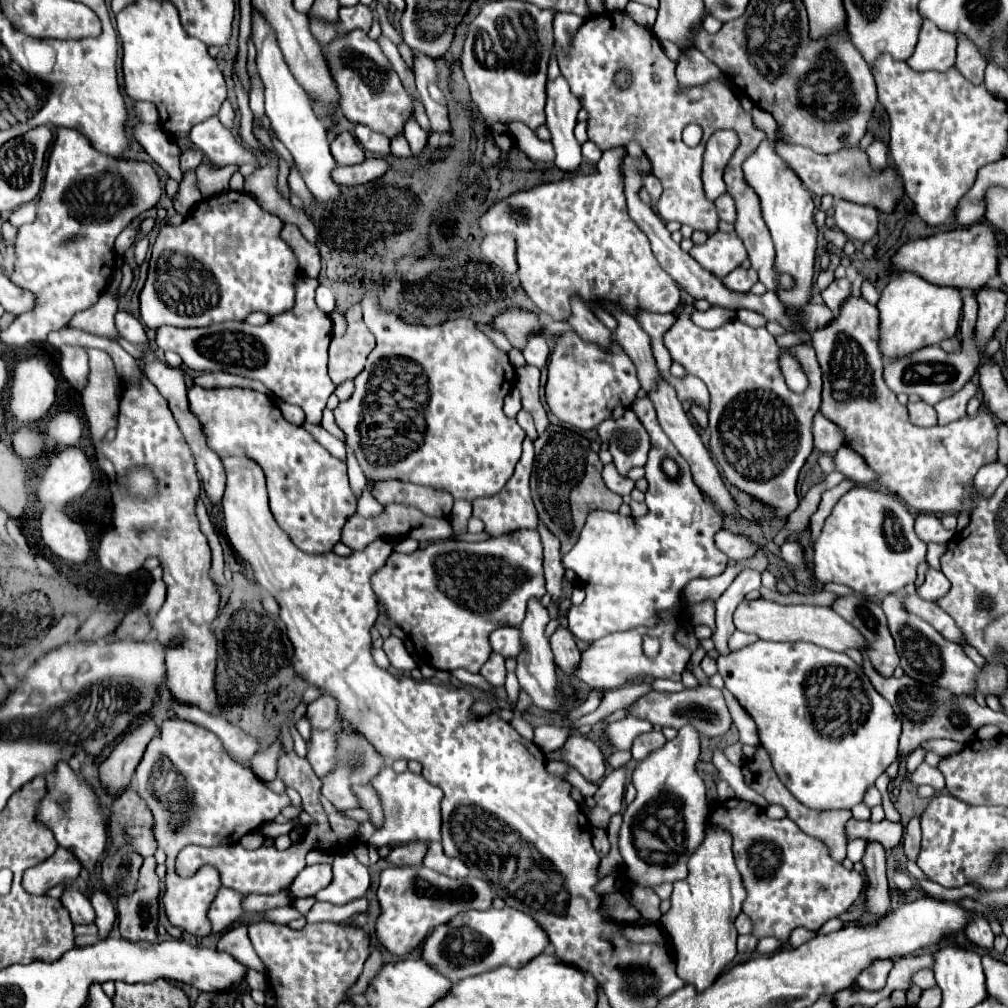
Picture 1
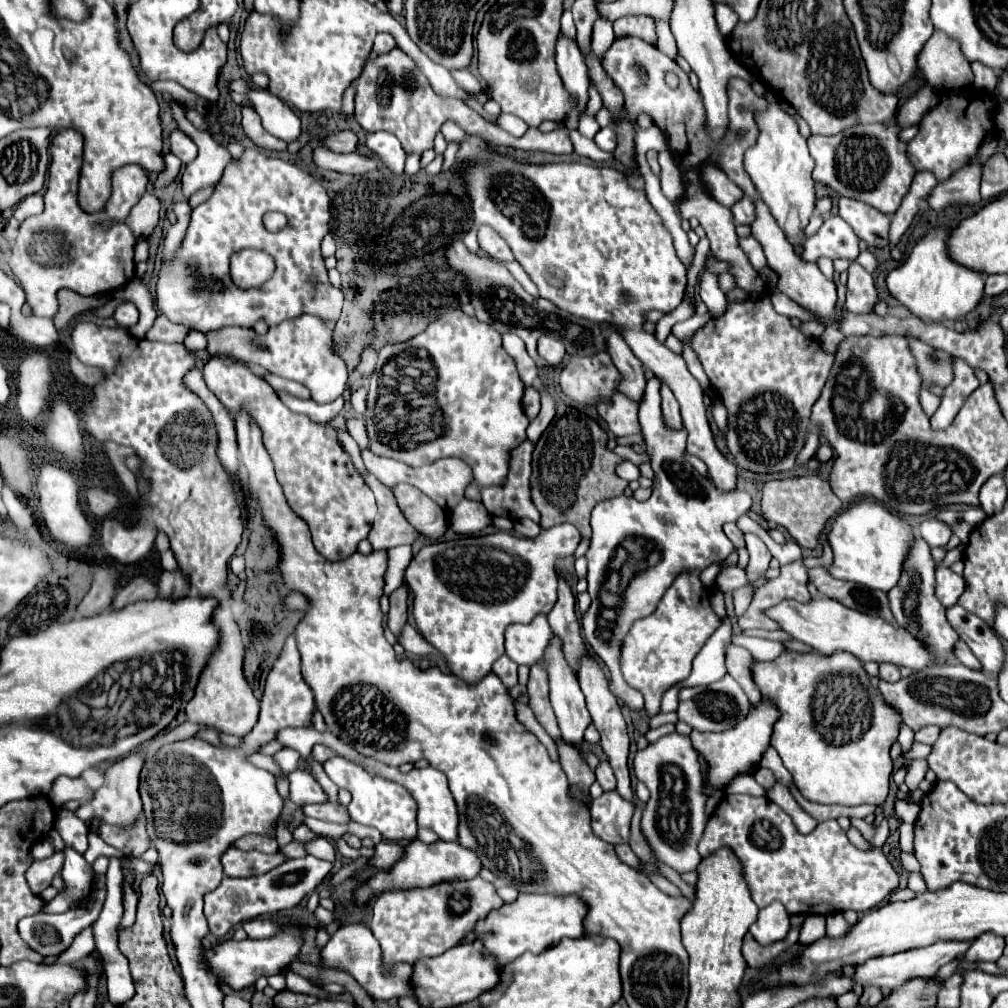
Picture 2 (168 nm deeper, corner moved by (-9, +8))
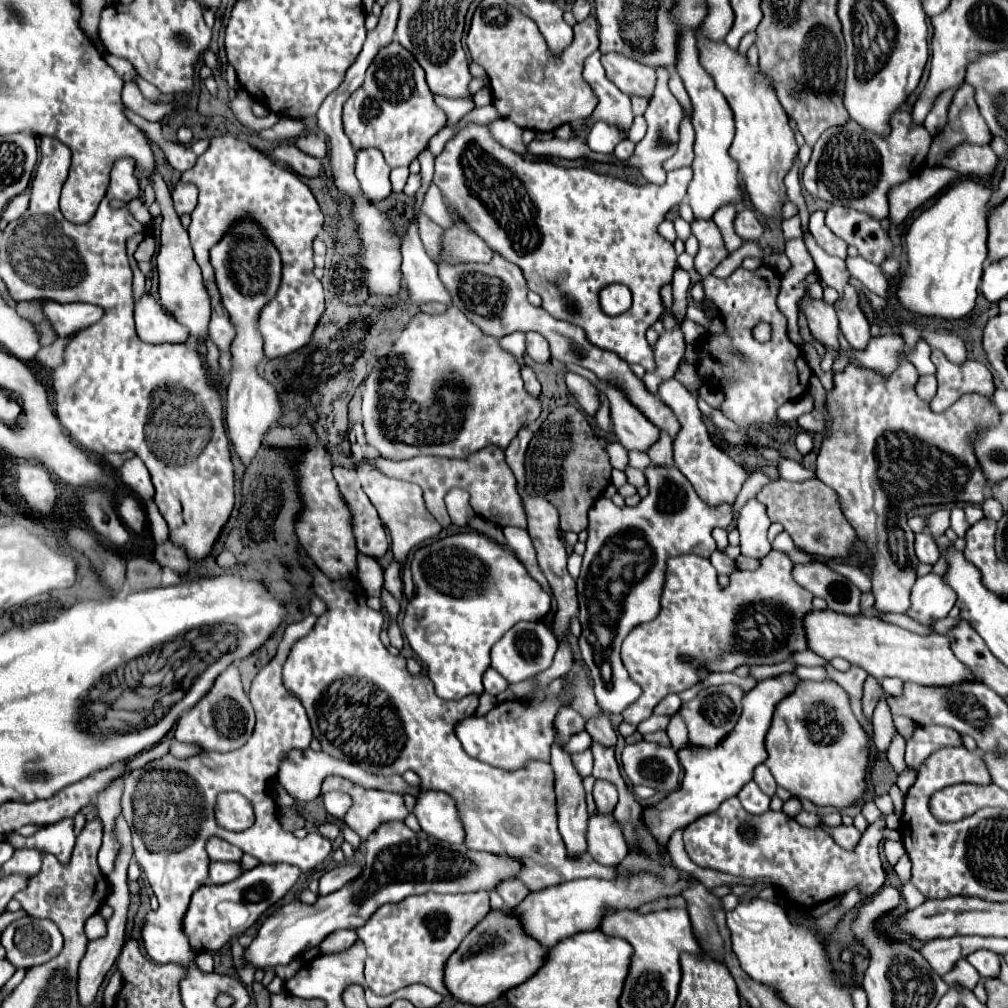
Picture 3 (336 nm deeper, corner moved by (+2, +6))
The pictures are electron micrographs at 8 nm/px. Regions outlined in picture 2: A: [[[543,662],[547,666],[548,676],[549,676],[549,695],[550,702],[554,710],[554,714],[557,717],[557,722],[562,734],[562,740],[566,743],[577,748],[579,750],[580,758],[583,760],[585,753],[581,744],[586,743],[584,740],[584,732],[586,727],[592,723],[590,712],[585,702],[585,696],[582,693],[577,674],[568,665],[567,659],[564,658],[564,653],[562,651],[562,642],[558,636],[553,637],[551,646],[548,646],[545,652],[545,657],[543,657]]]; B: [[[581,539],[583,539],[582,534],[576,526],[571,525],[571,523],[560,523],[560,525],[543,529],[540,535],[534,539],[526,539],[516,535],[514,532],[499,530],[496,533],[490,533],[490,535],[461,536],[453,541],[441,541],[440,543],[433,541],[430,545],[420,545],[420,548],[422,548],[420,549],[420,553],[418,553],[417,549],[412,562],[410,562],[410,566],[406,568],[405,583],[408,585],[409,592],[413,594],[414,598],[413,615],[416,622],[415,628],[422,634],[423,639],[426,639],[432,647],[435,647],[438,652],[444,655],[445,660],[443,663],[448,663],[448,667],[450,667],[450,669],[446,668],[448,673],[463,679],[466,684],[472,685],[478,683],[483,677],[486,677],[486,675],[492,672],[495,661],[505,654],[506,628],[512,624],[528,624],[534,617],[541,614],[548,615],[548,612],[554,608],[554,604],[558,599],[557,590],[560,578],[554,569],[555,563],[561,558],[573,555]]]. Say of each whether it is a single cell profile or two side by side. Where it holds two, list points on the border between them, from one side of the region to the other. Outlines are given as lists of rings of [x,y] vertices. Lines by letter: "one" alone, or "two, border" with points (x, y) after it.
A: one
B: one

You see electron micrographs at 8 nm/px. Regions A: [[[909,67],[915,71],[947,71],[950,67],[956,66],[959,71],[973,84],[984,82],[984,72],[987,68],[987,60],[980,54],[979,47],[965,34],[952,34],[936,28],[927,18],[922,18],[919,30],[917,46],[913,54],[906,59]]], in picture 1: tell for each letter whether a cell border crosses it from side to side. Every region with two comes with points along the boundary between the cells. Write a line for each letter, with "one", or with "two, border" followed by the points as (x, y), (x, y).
A: two, border (954, 34), (956, 40), (955, 65)

